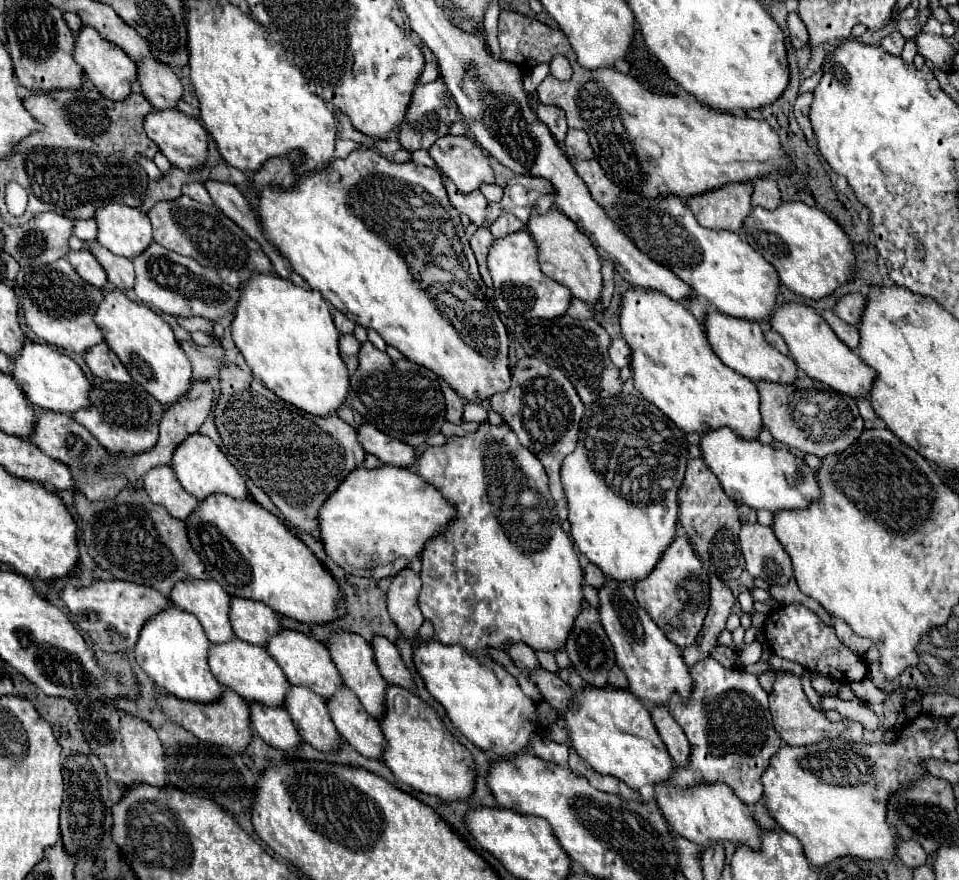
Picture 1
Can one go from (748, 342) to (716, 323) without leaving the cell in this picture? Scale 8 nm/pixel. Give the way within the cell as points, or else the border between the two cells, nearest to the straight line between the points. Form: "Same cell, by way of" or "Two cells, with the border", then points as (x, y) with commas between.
Same cell, by way of (743, 336)

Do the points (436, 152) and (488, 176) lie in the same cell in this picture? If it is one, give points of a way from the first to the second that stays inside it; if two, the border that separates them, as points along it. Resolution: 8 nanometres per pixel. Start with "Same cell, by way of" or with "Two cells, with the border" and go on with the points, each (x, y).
Same cell, by way of (453, 161)

